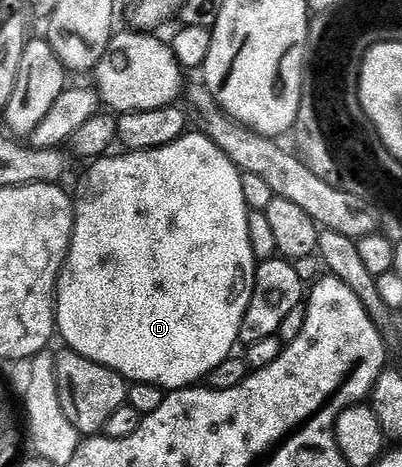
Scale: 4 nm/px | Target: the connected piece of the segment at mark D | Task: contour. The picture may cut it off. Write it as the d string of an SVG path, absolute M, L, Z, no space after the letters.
M197 130L187 131L177 140L147 152L121 153L123 156L107 154L91 163L86 177L78 184L78 193L73 193L74 229L70 239L70 249L66 263L58 275L56 289L56 332L66 339L65 347L78 352L97 364L103 364L125 376L127 381L140 384L155 384L163 390L188 388L205 381L206 375L220 362L231 359L234 344L239 343L240 326L250 305L250 295L254 289L256 261L252 254L252 242L248 242L248 218L250 209L241 189L242 172L207 137Z

